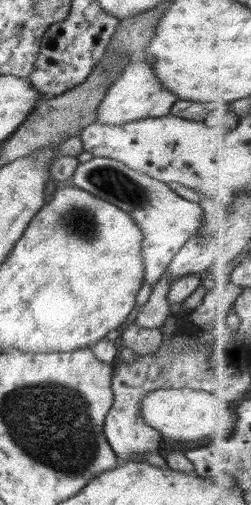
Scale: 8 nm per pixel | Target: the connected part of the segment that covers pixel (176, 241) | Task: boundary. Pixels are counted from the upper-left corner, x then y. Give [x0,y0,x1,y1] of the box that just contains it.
[71,157,204,286]

